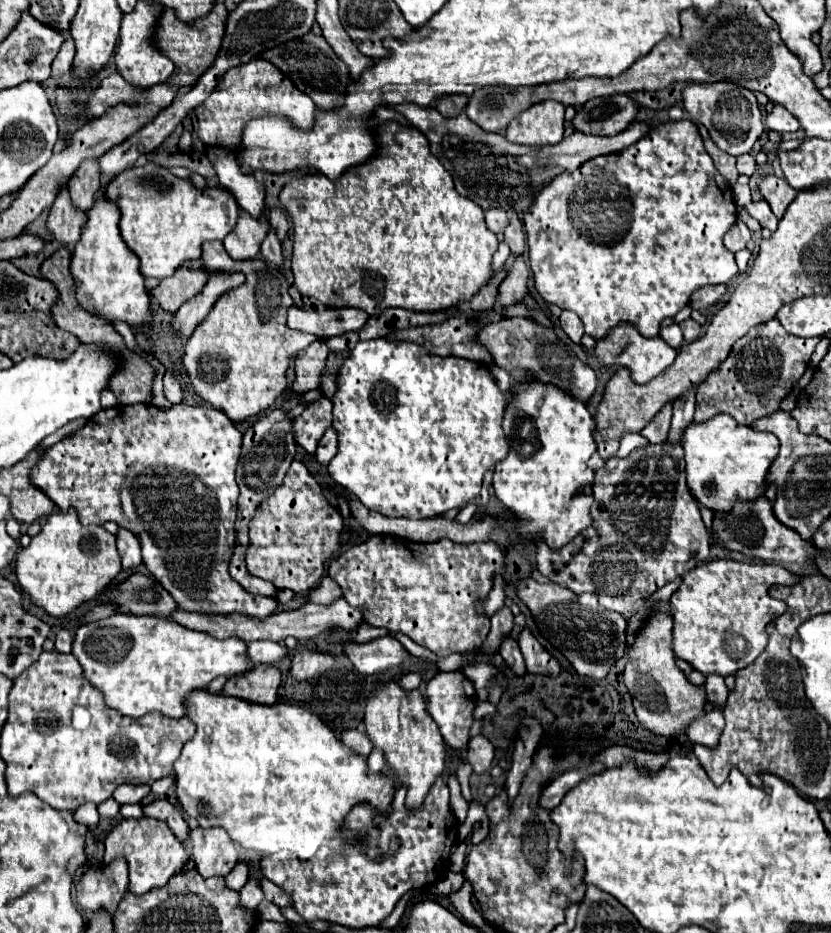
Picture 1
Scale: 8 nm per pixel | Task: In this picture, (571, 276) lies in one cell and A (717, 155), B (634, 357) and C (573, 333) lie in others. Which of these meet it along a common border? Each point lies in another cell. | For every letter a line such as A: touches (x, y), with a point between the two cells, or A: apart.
A: touches (711, 158)
B: touches (634, 328)
C: touches (578, 316)

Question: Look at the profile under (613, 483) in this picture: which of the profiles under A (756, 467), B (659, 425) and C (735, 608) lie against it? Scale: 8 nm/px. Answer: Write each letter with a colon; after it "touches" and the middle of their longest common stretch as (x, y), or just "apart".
A: touches (685, 471)
B: touches (657, 443)
C: touches (693, 568)

